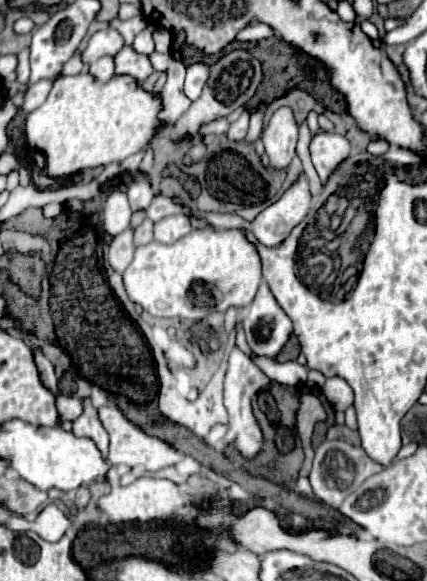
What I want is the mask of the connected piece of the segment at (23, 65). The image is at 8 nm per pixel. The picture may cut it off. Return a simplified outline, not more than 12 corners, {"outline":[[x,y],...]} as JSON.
{"outline":[[21,50],[17,80],[29,82],[29,50]]}

